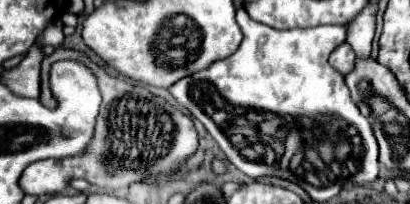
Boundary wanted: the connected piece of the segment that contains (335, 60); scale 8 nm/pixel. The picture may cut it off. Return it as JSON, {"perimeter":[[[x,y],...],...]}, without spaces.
{"perimeter":[[[344,42],[337,46],[329,56],[329,63],[341,73],[341,75],[347,75],[353,65],[355,65],[355,53],[351,46]]]}

